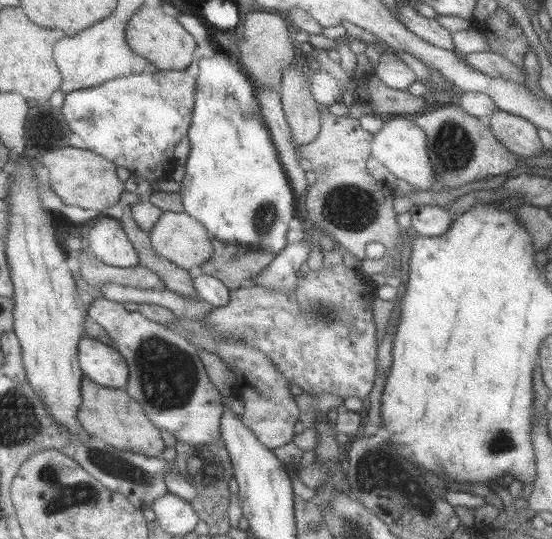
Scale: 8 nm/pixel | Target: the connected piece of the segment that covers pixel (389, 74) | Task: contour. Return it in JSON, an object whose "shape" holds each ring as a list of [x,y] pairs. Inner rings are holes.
{"shape":[[[381,48],[376,69],[372,71],[384,85],[395,90],[407,90],[416,81],[414,72],[402,60],[396,58],[390,49]]]}

